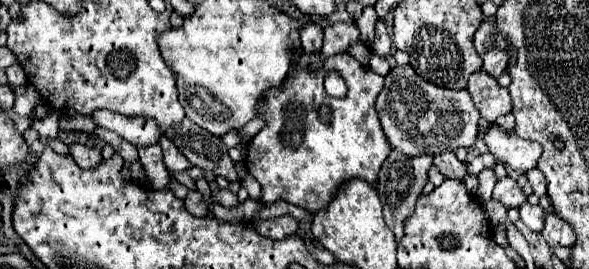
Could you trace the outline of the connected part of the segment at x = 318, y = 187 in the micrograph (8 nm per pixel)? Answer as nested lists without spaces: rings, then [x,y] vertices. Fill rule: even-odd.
[[[298,52],[292,60],[292,70],[290,76],[284,80],[282,86],[272,88],[260,104],[260,118],[266,120],[266,126],[252,138],[248,146],[248,158],[246,158],[246,168],[248,172],[260,182],[262,186],[262,204],[272,204],[276,200],[286,200],[288,204],[300,206],[308,210],[310,214],[322,210],[342,188],[348,180],[360,178],[368,184],[376,184],[378,172],[382,162],[390,156],[392,146],[388,138],[384,136],[384,130],[378,120],[378,112],[374,108],[376,98],[380,90],[384,88],[384,78],[370,70],[368,66],[358,64],[350,54],[334,54],[326,58],[324,66],[318,72],[310,72],[308,68],[296,68],[298,58],[302,52]],[[330,70],[338,72],[344,82],[346,82],[346,96],[344,98],[332,98],[324,90],[324,76]]]

